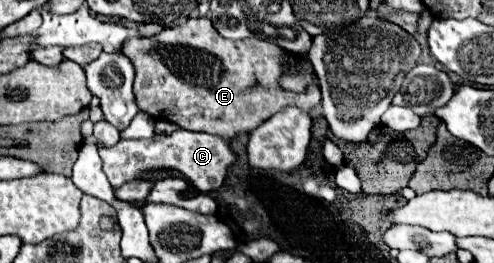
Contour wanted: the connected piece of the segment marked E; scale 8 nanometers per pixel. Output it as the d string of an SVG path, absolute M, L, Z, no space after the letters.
M191 16L191 18L187 18L187 22L183 22L183 24L179 24L179 26L163 28L159 34L155 34L155 36L151 36L151 38L129 38L129 40L121 46L119 52L123 52L123 56L127 56L127 58L131 60L131 64L133 64L133 68L135 68L135 96L137 96L139 108L141 108L143 112L151 114L151 116L157 118L157 120L175 122L175 124L179 124L179 126L185 128L185 130L207 132L207 134L221 136L221 138L225 138L225 140L231 140L231 138L235 138L237 134L243 134L243 132L245 132L245 134L253 132L261 122L265 122L265 120L271 118L277 110L281 110L281 108L285 108L285 106L299 106L301 110L309 112L315 104L321 102L321 92L319 92L317 80L315 80L315 84L313 84L307 92L303 92L303 94L295 94L295 92L287 92L287 90L279 88L279 82L277 82L277 80L279 80L279 76L283 76L283 68L285 68L287 60L291 60L291 58L287 56L287 52L283 52L283 48L279 48L279 46L275 46L275 44L271 44L271 42L267 42L267 40L261 40L261 38L227 40L227 38L223 38L223 36L213 28L213 24L211 24L209 18L193 18L193 16Z

